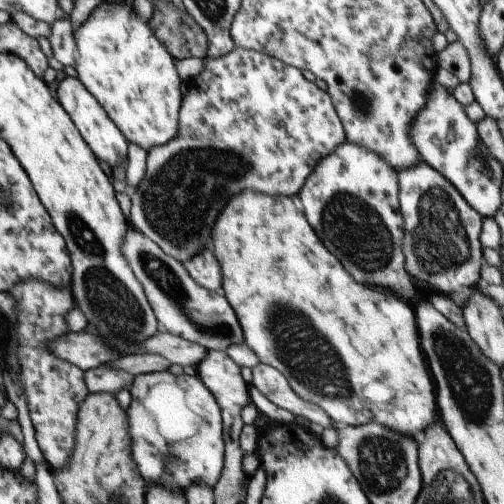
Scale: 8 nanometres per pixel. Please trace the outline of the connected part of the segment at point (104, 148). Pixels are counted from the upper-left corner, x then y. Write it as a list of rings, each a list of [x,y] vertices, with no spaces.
[[[67,76],[57,83],[57,101],[64,107],[64,110],[70,115],[72,122],[76,125],[78,132],[90,146],[92,152],[98,160],[104,160],[111,168],[117,167],[122,163],[126,164],[127,140],[122,131],[114,124],[109,114],[102,108],[101,102],[90,94],[90,91],[82,84],[82,81],[73,76]]]

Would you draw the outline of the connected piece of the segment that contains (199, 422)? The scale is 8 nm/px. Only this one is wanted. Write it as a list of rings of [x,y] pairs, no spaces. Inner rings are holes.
[[[160,371],[153,373],[142,373],[135,376],[132,386],[129,389],[132,395],[132,402],[130,407],[127,408],[129,416],[129,433],[131,436],[131,451],[134,462],[137,464],[138,472],[142,475],[146,484],[150,486],[152,483],[160,483],[166,485],[171,489],[185,492],[185,488],[190,486],[193,482],[206,483],[212,488],[216,484],[216,481],[220,478],[224,466],[224,439],[223,439],[223,420],[221,417],[221,410],[214,398],[214,395],[206,388],[206,385],[201,381],[198,376],[191,377],[189,375],[175,376],[170,371]]]

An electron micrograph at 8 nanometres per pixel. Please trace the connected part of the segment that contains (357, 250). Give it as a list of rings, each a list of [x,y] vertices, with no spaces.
[[[348,140],[341,142],[326,158],[314,166],[312,174],[309,174],[296,196],[306,220],[322,244],[340,260],[356,282],[378,286],[408,303],[414,304],[417,301],[416,283],[405,269],[403,253],[405,222],[399,207],[399,172],[390,166],[382,155],[358,143],[351,143]]]

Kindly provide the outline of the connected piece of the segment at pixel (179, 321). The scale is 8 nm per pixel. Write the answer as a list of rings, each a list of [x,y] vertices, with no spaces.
[[[130,226],[121,242],[121,251],[142,285],[161,330],[188,339],[207,351],[225,351],[229,346],[245,342],[240,321],[229,300],[224,295],[202,288],[185,266],[167,255],[156,242]]]

